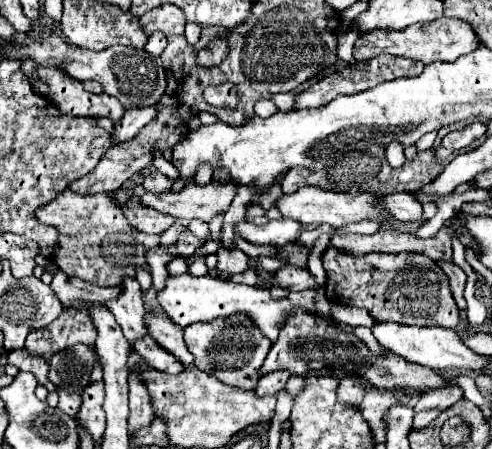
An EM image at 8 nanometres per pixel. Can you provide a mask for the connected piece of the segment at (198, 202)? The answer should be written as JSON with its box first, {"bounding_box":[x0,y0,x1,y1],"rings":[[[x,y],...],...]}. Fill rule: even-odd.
{"bounding_box":[114,182,238,222],"rings":[[[210,182],[206,186],[184,186],[180,192],[172,192],[170,190],[170,192],[164,192],[164,194],[152,194],[152,192],[146,192],[140,184],[136,184],[136,186],[120,188],[118,192],[114,192],[114,198],[116,198],[116,202],[124,204],[130,194],[136,194],[136,196],[140,196],[140,200],[146,206],[152,206],[152,208],[164,212],[164,214],[174,216],[174,218],[188,218],[188,220],[198,218],[202,222],[210,222],[214,216],[224,214],[228,210],[228,206],[232,204],[232,200],[236,196],[236,190],[238,190],[238,186],[232,184],[232,182],[226,182],[226,184],[222,184],[222,182]]]}

